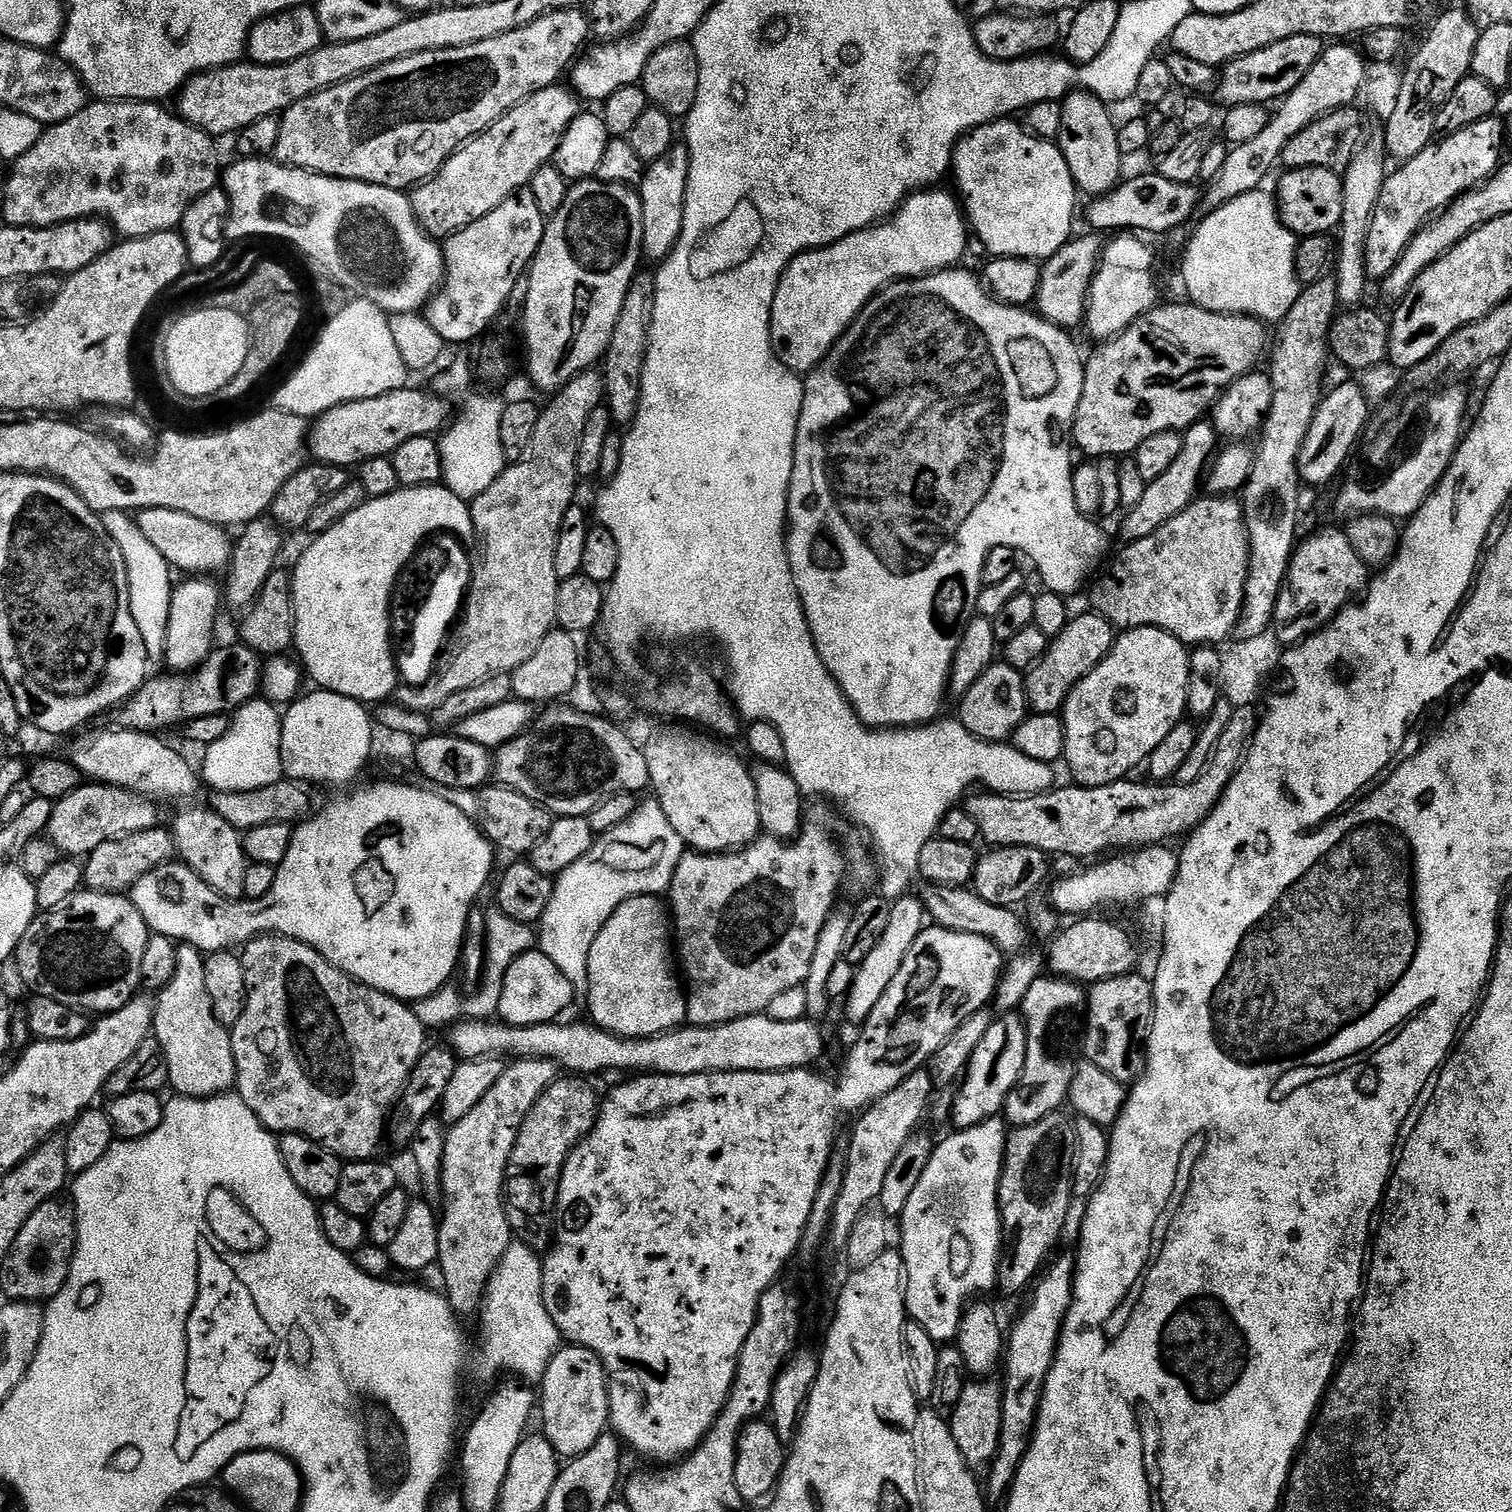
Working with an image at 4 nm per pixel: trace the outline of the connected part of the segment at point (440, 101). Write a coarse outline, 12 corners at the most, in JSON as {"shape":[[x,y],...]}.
{"shape":[[567,8],[294,102],[274,159],[411,190],[553,87]]}

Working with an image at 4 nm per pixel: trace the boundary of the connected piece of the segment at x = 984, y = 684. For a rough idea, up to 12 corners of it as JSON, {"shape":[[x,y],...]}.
{"shape":[[992,663],[959,701],[979,740],[1011,741],[1030,714],[1022,673]]}

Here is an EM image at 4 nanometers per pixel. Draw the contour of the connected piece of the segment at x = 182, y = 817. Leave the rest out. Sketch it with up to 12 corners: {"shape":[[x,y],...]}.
{"shape":[[208,806],[170,824],[179,859],[228,902],[244,899],[241,833]]}

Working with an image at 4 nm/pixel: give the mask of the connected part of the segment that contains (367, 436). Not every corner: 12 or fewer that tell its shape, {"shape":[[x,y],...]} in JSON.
{"shape":[[405,386],[347,400],[310,428],[311,455],[351,469],[443,433],[447,399]]}

